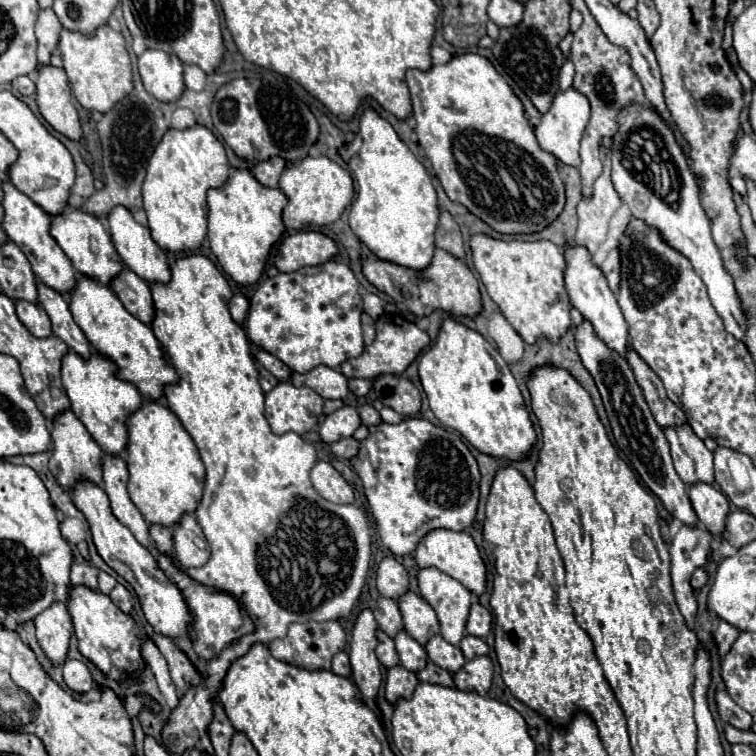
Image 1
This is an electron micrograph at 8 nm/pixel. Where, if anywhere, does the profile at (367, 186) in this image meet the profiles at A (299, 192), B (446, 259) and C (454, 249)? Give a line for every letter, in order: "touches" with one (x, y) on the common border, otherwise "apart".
A: touches (354, 188)
B: touches (405, 266)
C: touches (435, 229)

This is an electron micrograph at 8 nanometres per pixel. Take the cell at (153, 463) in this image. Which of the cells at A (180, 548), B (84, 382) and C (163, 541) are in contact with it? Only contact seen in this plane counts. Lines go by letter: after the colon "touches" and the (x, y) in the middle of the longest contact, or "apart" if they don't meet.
A: touches (182, 516)
B: touches (127, 427)
C: touches (162, 526)

